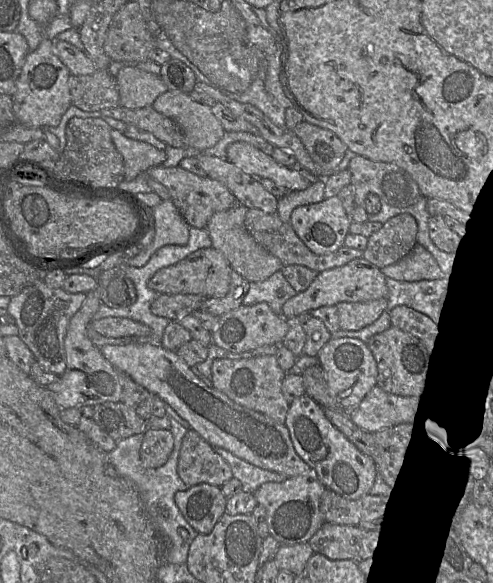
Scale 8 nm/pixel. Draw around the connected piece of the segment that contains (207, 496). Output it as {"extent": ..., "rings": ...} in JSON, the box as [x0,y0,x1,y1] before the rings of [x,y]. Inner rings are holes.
{"extent":[175,484,227,534],"rings":[[[198,484],[175,494],[175,503],[185,520],[198,534],[211,533],[215,524],[226,512],[227,498],[221,488]]]}

